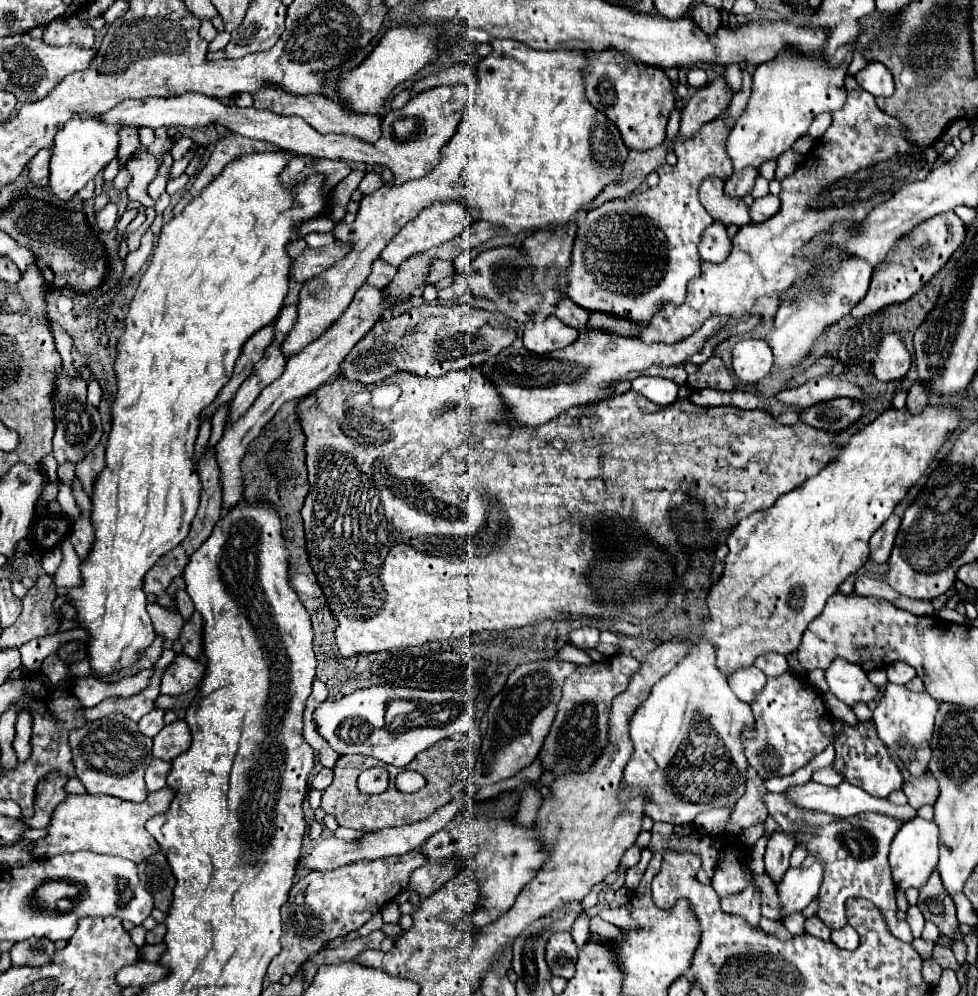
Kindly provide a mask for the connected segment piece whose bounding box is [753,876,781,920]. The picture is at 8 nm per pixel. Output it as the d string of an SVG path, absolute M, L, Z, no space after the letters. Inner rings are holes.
M753 876L753 880L763 882L763 916L767 916L771 920L779 920L781 918L781 902L779 902L775 882L771 882L771 878L767 878L767 876Z

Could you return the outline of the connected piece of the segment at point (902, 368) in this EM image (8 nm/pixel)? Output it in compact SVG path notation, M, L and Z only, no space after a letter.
M887 334L887 338L881 340L877 358L873 362L875 378L881 382L901 380L909 372L909 366L911 366L911 354L907 352L899 334Z

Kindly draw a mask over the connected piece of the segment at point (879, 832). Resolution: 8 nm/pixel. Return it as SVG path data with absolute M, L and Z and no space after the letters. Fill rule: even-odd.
M767 792L763 796L763 804L783 830L795 830L795 834L799 834L799 842L807 844L811 854L819 854L819 858L827 860L827 874L819 890L821 906L817 910L817 916L831 930L843 928L847 924L845 900L865 898L865 900L871 900L881 910L893 936L897 936L903 942L913 942L907 922L901 922L895 918L897 886L893 882L891 866L889 866L891 840L903 826L899 818L891 818L887 814L877 814L877 812L865 812L849 818L837 818L831 814L813 814L791 806L791 802L783 798L783 794L773 794L773 792Z

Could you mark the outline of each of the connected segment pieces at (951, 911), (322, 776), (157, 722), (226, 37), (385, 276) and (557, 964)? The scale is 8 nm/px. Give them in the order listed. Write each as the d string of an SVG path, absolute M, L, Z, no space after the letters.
M933 872L929 882L919 890L917 906L923 912L925 920L933 922L941 930L941 934L945 936L955 934L955 926L957 926L955 904L951 896L943 890L943 884L937 872Z
M321 768L321 772L313 776L311 786L313 786L315 790L325 790L325 788L331 784L331 780L333 780L333 770L331 770L331 768Z
M155 708L155 710L151 710L149 714L145 714L137 724L139 724L139 732L141 734L145 734L145 736L155 736L163 726L165 726L165 722L163 722L163 714L165 714L165 710L163 708Z
M223 31L217 34L215 39L208 44L208 52L216 52L222 50L231 39L230 33Z
M377 258L377 260L373 262L373 270L371 270L371 274L367 276L367 284L375 286L375 288L385 288L385 286L393 280L395 272L397 272L395 266L387 266L383 260Z
M571 930L565 932L555 932L545 950L545 960L551 968L553 974L571 978L575 974L575 964L577 964L577 948L571 936Z

